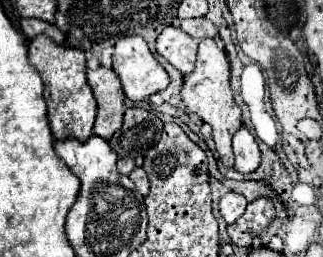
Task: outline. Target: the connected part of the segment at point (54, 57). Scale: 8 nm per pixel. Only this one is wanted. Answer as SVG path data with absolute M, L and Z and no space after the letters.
M35 37L29 43L29 61L39 71L43 85L45 85L45 99L47 99L47 113L49 113L49 125L51 133L57 141L75 137L81 143L89 139L93 133L95 123L95 97L91 93L91 87L85 77L85 55L81 49L63 47L53 43L49 37Z

